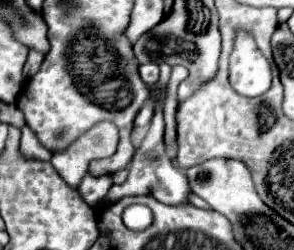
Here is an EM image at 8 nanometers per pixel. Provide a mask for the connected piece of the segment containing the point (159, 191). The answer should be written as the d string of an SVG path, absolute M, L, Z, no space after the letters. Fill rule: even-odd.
M161 105L157 107L155 111L155 117L153 117L153 123L149 127L149 133L145 135L141 147L137 149L131 165L129 165L129 177L125 183L121 185L113 185L105 197L107 203L113 203L121 197L127 197L127 195L151 195L155 197L157 201L165 203L165 205L177 205L177 203L185 203L187 201L187 195L189 195L189 183L187 183L187 177L183 171L179 171L173 161L167 157L165 153L165 145L163 145L163 113L161 113Z

